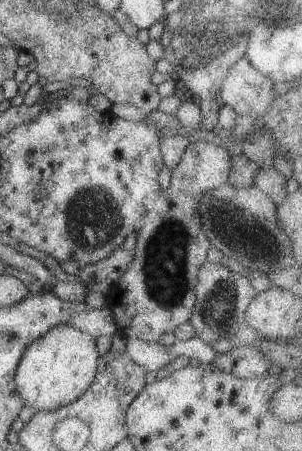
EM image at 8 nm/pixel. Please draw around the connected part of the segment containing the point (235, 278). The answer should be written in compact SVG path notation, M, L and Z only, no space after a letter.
M205 261L197 273L195 308L189 321L194 326L197 337L208 346L221 338L232 337L245 324L246 308L257 294L248 277L235 273L220 263Z

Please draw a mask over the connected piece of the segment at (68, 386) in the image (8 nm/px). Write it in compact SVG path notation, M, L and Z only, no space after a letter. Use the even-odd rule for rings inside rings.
M60 324L34 340L22 354L15 382L24 406L50 412L78 400L94 382L99 362L96 339L70 324Z

